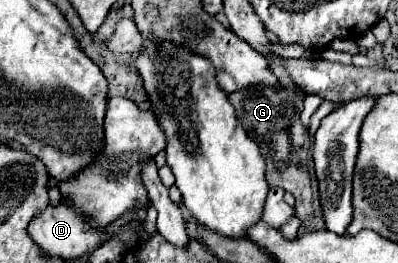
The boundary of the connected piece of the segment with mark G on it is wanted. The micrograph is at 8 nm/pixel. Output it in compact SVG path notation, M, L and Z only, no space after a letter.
M252 86L240 92L228 94L230 104L234 106L238 120L242 128L246 128L248 136L256 140L264 160L266 160L266 180L270 186L280 186L286 192L290 192L296 198L296 216L300 218L302 226L308 226L314 218L312 208L312 182L308 172L308 150L312 146L308 130L300 124L302 114L302 102L304 96L298 88L286 88L280 90L264 88L264 86Z

